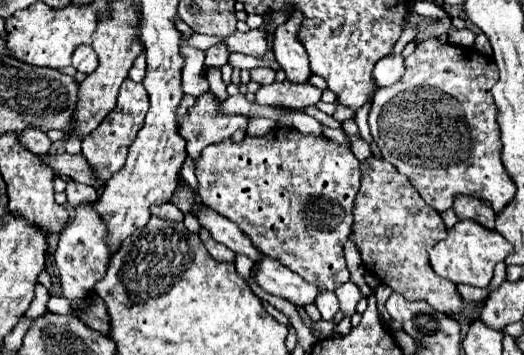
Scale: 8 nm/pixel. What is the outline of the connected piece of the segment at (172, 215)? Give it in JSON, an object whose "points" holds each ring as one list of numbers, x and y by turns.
{"points":[[167,202,167,204,161,204,161,206,153,206,151,208,151,214,163,218,163,220,173,220,173,222,183,222,183,212,173,204,173,202]]}

